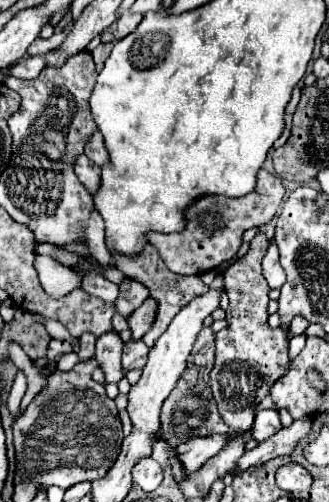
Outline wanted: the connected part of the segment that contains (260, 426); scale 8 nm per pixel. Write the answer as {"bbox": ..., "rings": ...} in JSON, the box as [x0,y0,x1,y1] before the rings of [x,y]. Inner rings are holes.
{"bbox":[253,409,281,441],"rings":[[[277,409],[257,411],[255,423],[253,423],[253,439],[265,441],[267,437],[271,437],[273,433],[277,433],[279,429],[281,429],[281,417],[279,417]]]}

